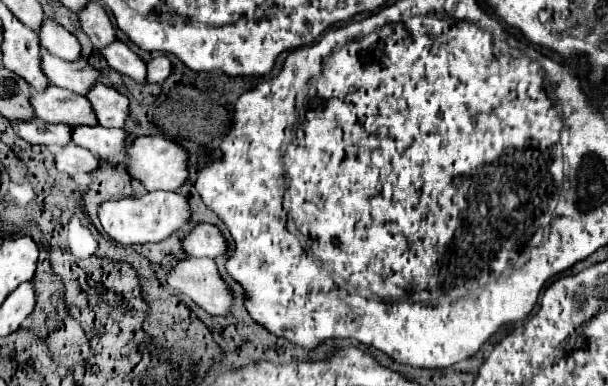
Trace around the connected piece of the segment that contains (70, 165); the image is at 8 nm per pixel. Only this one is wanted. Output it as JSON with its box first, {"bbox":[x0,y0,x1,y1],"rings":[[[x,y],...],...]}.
{"bbox":[55,144,101,176],"rings":[[[75,144],[55,150],[55,164],[57,164],[59,172],[71,174],[71,176],[75,176],[79,172],[91,174],[101,168],[101,160],[93,152],[81,148],[81,146],[75,146]]]}

